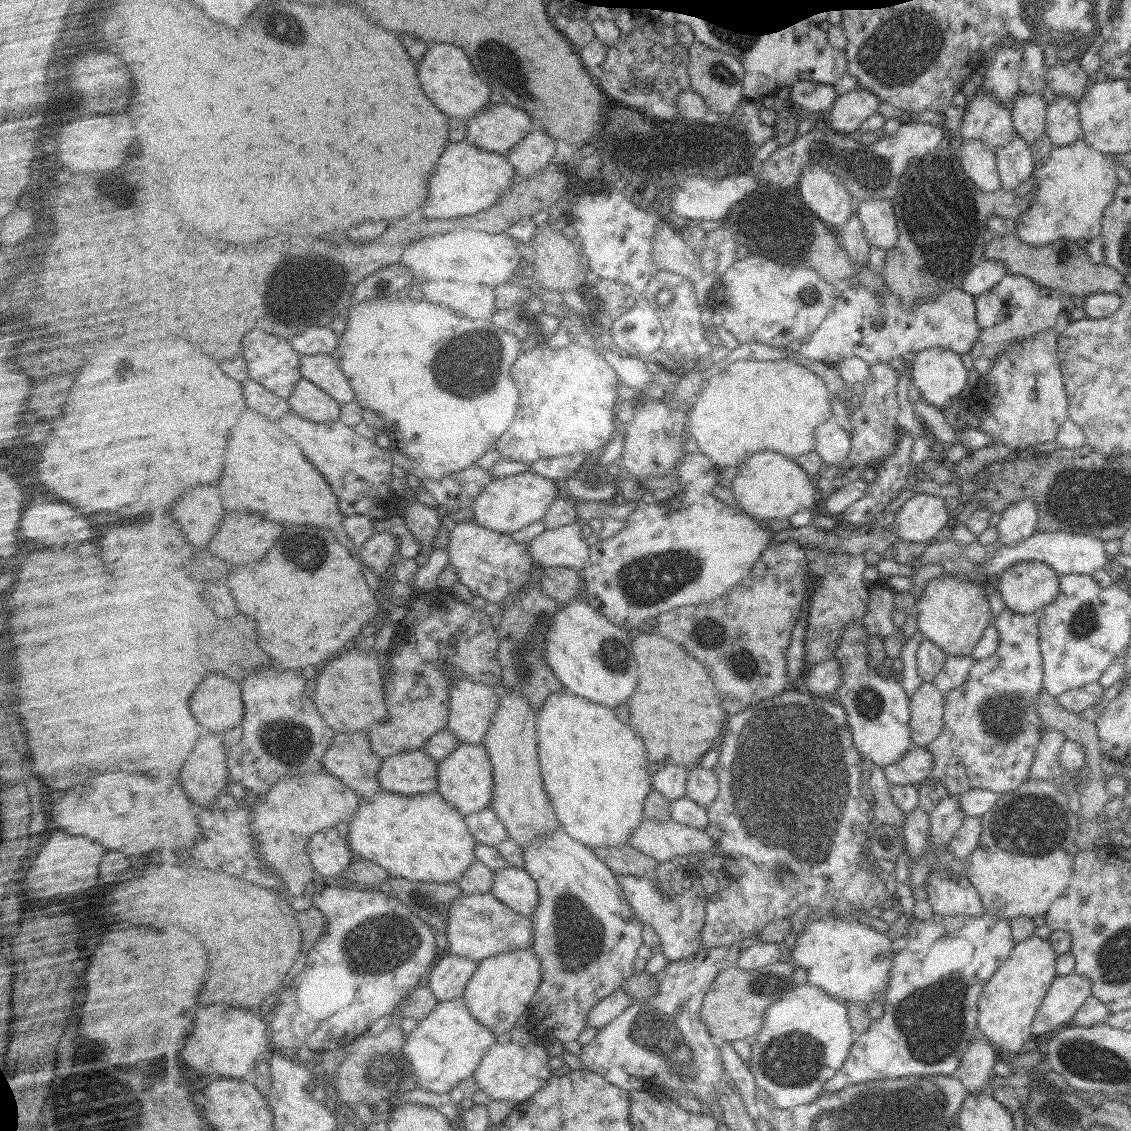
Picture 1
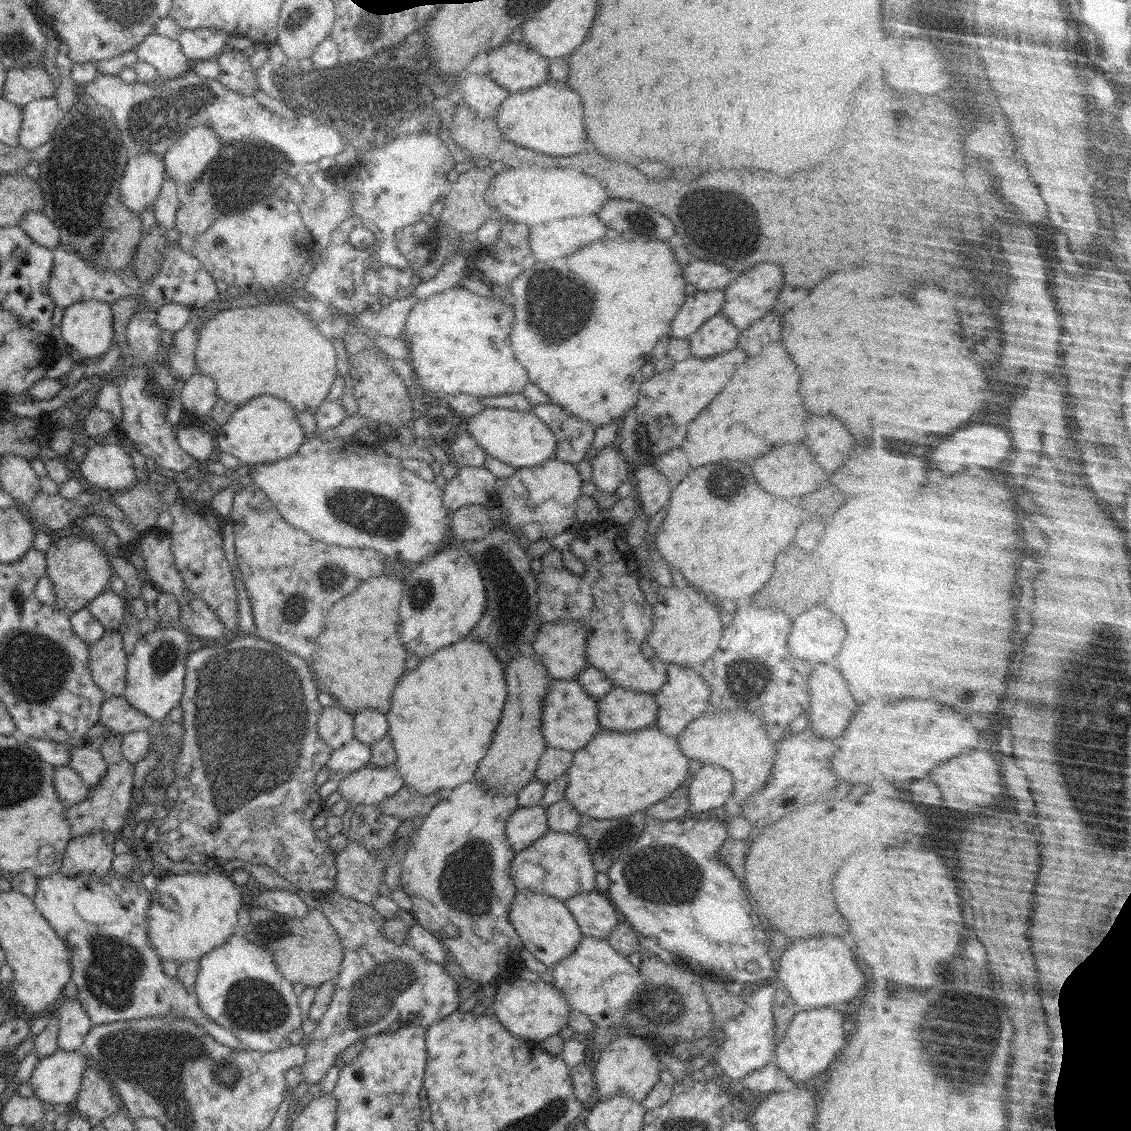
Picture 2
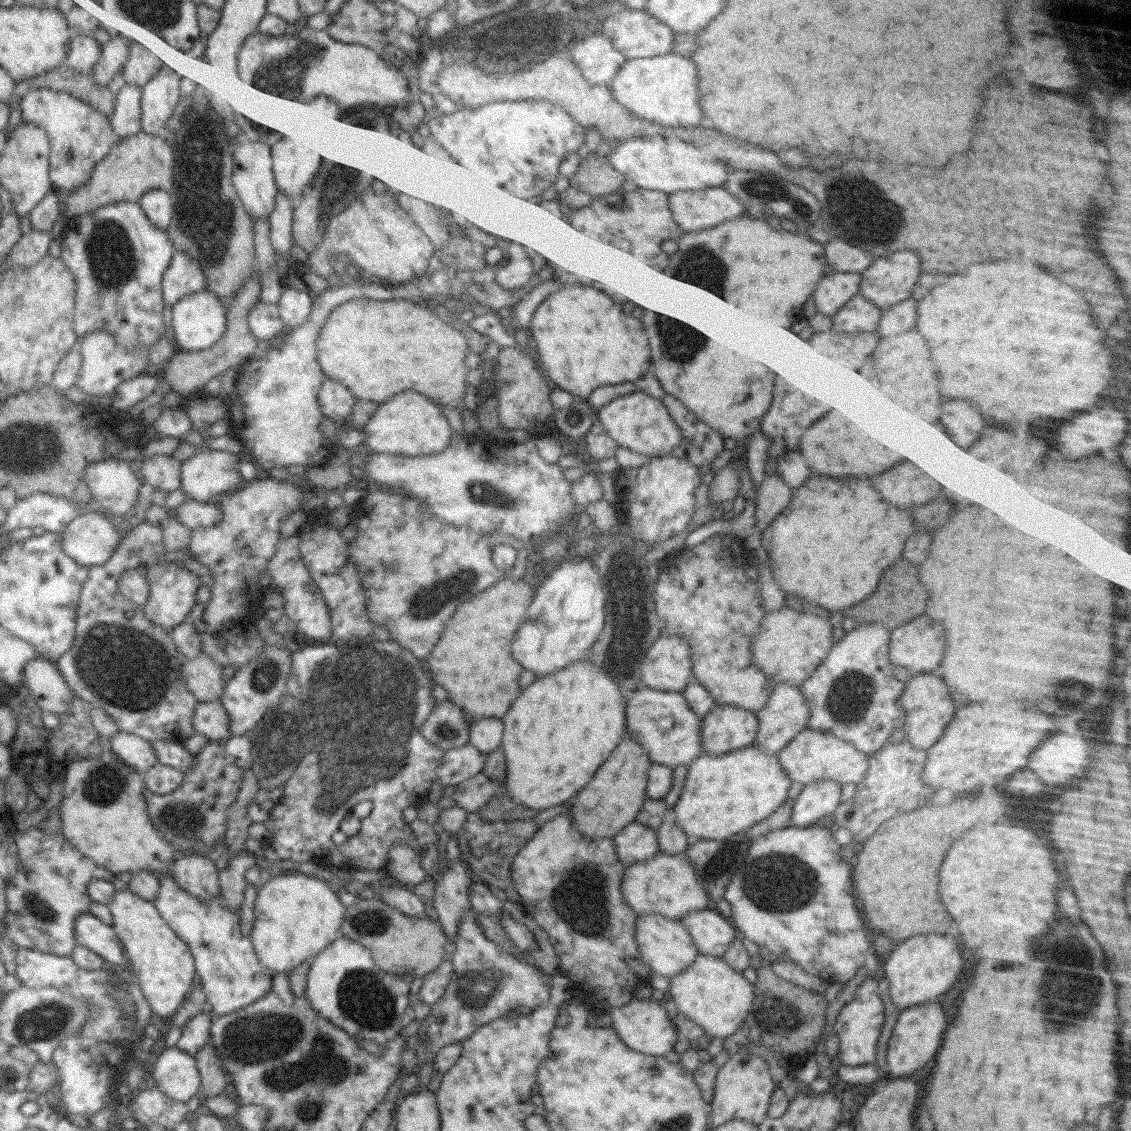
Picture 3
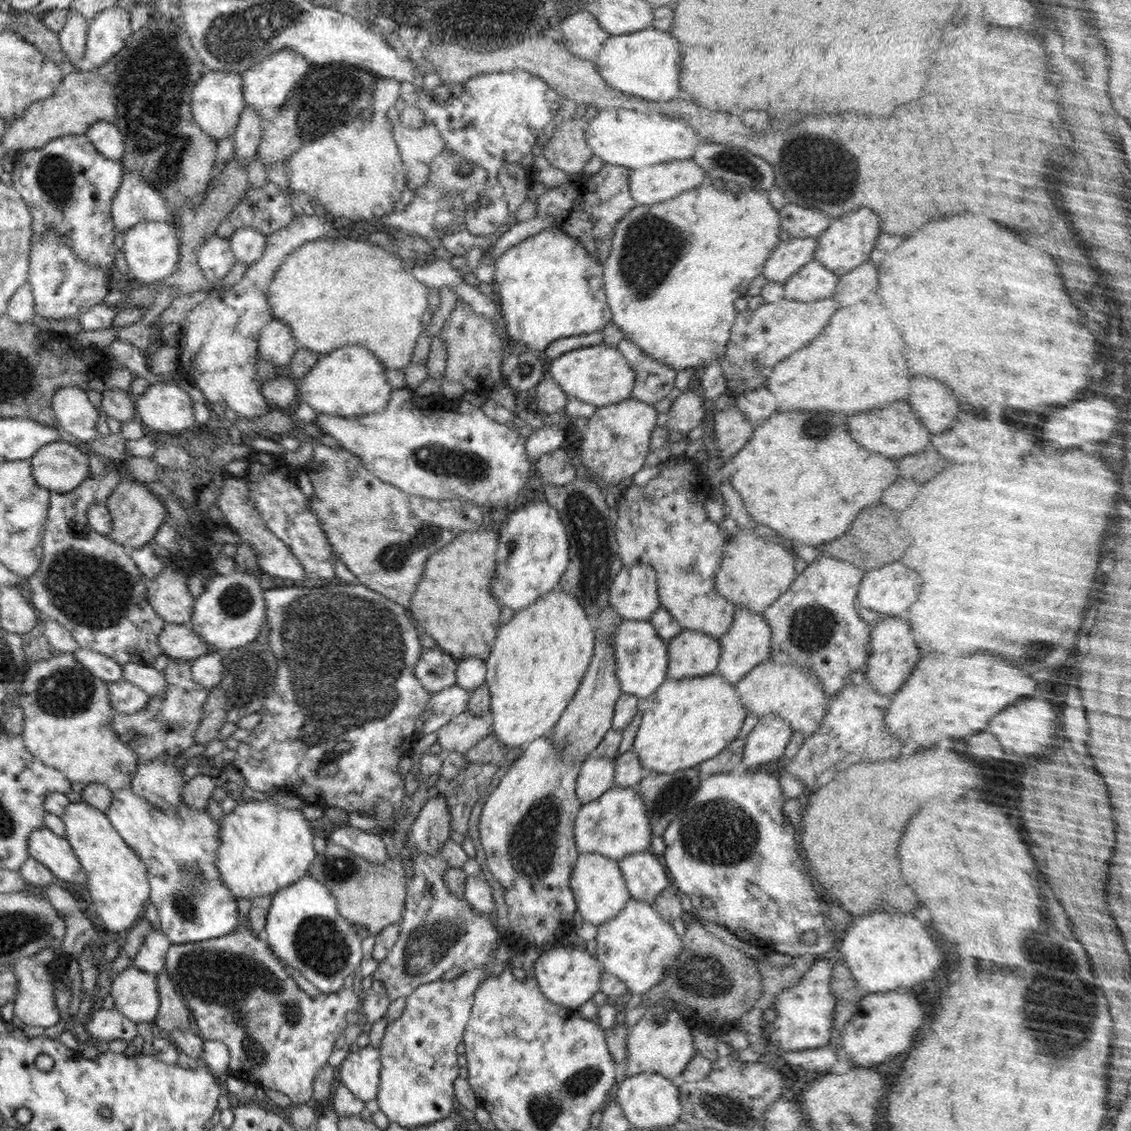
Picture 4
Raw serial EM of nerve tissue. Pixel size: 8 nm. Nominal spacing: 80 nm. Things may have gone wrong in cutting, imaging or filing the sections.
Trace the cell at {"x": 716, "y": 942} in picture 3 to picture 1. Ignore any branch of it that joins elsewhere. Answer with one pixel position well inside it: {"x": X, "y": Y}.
{"x": 447, "y": 979}

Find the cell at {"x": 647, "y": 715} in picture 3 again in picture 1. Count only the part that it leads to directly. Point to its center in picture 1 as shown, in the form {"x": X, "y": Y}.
{"x": 464, "y": 780}

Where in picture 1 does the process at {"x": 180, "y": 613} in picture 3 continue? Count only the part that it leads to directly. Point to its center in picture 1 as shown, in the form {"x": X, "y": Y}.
{"x": 952, "y": 613}

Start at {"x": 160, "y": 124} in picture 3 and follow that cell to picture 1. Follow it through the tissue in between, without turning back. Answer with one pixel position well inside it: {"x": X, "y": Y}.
{"x": 977, "y": 161}

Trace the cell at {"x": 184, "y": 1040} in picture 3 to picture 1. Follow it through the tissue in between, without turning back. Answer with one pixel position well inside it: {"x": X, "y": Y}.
{"x": 977, "y": 1065}

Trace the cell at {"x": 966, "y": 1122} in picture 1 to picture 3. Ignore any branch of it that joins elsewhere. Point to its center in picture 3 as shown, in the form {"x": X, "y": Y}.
{"x": 176, "y": 1075}

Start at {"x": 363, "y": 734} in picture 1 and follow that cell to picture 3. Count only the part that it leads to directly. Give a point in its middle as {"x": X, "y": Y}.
{"x": 785, "y": 716}

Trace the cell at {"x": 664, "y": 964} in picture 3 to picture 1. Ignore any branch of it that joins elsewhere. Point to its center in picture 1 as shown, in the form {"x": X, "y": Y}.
{"x": 499, "y": 991}

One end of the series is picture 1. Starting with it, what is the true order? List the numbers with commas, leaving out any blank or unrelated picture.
1, 2, 4, 3

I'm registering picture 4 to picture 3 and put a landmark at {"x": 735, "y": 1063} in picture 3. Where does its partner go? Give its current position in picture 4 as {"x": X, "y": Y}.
{"x": 646, "y": 1021}

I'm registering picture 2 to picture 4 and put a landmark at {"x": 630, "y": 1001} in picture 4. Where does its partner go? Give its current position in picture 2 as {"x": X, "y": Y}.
{"x": 591, "y": 1035}

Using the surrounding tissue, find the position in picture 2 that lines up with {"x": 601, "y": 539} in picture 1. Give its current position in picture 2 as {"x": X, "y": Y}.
{"x": 434, "y": 477}

